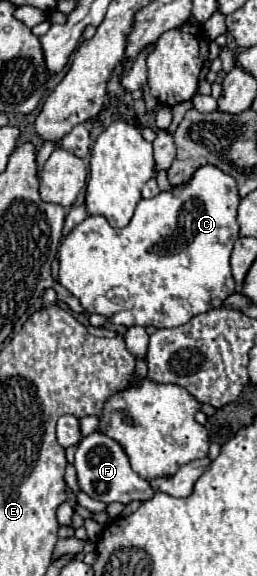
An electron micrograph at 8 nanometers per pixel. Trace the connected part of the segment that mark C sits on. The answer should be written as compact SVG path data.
M201 166L189 184L185 186L175 186L167 192L157 194L155 198L149 200L139 200L135 214L131 218L131 222L125 228L111 228L109 222L103 216L87 216L79 226L75 226L75 230L71 230L71 234L67 234L59 246L59 284L65 286L75 298L79 298L81 306L87 310L87 314L103 314L109 318L109 322L113 324L123 324L123 326L155 326L155 328L173 328L173 326L181 326L185 322L189 322L193 316L203 314L207 310L219 308L223 304L223 300L237 290L237 284L233 280L231 274L231 250L235 240L239 238L239 224L237 224L237 206L239 206L239 194L237 194L237 184L233 180L233 176L219 172L219 168L215 166Z

